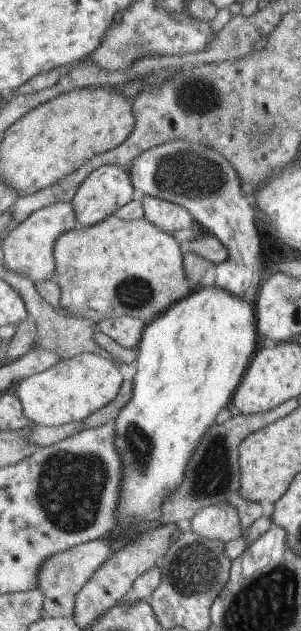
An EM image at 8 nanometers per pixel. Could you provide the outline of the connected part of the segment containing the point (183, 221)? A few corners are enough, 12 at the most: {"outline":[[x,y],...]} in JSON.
{"outline":[[145,198],[147,220],[171,236],[197,222],[187,208]]}

